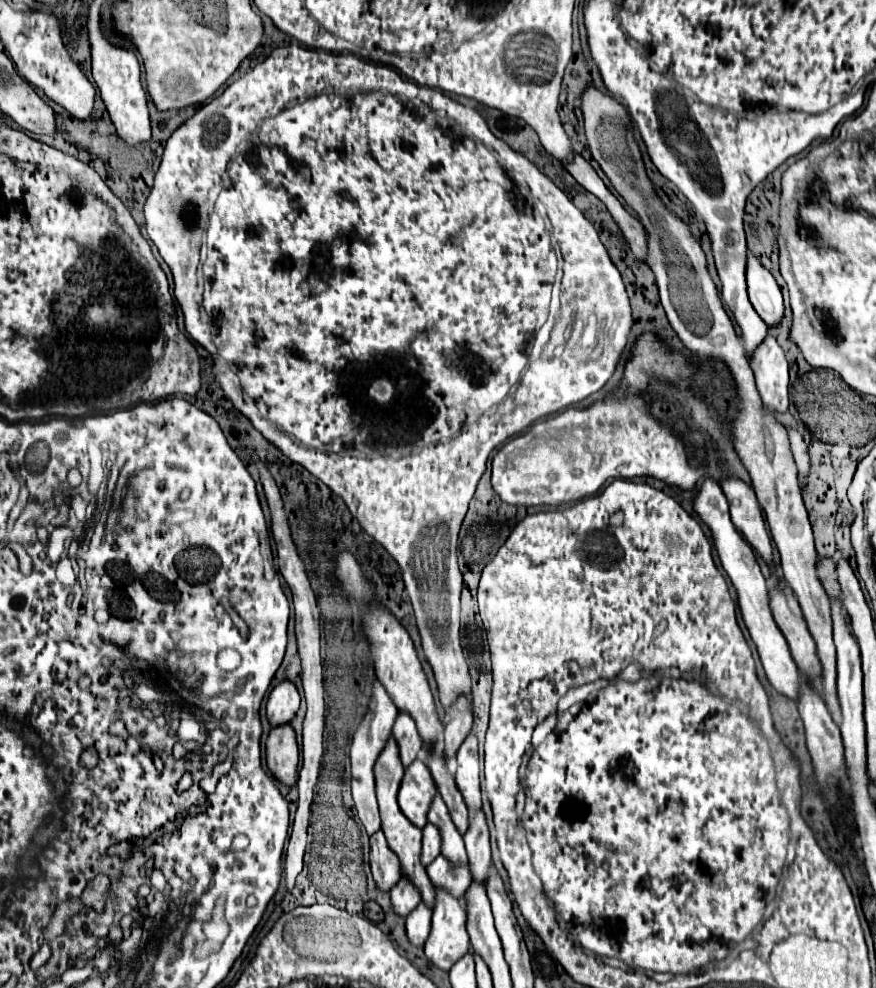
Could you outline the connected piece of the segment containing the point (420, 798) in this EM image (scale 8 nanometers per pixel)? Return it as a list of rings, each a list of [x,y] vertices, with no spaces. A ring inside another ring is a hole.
[[[417,759],[409,767],[409,771],[405,771],[405,777],[399,789],[399,807],[405,813],[405,817],[419,829],[423,829],[427,823],[429,803],[433,801],[435,793],[437,793],[437,787],[433,783],[431,771],[425,767],[421,759]]]

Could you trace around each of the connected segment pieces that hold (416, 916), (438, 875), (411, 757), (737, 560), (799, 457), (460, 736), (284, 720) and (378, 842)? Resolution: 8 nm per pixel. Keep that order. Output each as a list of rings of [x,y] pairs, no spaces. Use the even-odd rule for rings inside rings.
[[[419,903],[419,907],[407,917],[407,937],[413,945],[421,947],[429,935],[429,929],[431,929],[431,911],[423,903]]]
[[[437,857],[431,865],[427,865],[427,875],[435,887],[445,887],[453,897],[461,899],[471,883],[469,867],[453,867],[445,857]]]
[[[399,713],[395,727],[393,727],[393,739],[397,741],[397,747],[399,747],[399,759],[401,759],[403,767],[407,769],[409,763],[413,763],[419,757],[417,739],[421,739],[417,733],[415,721],[407,713]]]
[[[705,479],[705,483],[701,485],[701,489],[697,491],[695,497],[695,511],[699,513],[699,517],[707,523],[707,527],[713,533],[715,539],[715,547],[721,559],[723,569],[727,571],[727,575],[731,577],[731,583],[737,589],[739,595],[739,607],[743,613],[743,621],[749,629],[749,635],[753,639],[753,643],[757,645],[763,669],[767,673],[769,683],[785,697],[797,701],[799,693],[801,693],[801,679],[799,679],[799,669],[789,653],[789,645],[781,633],[781,629],[777,627],[773,615],[771,615],[771,607],[769,607],[769,585],[765,581],[765,577],[759,571],[759,563],[755,559],[755,553],[751,549],[751,545],[741,537],[741,533],[735,529],[735,525],[731,523],[729,517],[729,503],[721,491],[721,487],[713,481],[713,479]]]
[[[787,429],[787,433],[789,433],[789,441],[791,441],[791,449],[793,449],[793,457],[795,457],[799,475],[807,475],[807,471],[809,471],[809,455],[807,455],[805,441],[795,429]]]
[[[459,699],[449,711],[449,723],[445,727],[445,743],[443,743],[443,751],[445,751],[445,759],[455,759],[457,749],[461,747],[461,743],[467,739],[467,735],[471,733],[471,725],[473,725],[473,713],[469,709],[469,703],[465,699]]]
[[[289,681],[279,683],[271,691],[269,701],[267,701],[267,719],[269,719],[271,727],[291,723],[297,709],[299,709],[299,693],[297,693],[295,685]]]
[[[377,831],[377,835],[371,835],[371,873],[373,873],[375,885],[385,893],[389,893],[397,885],[397,879],[401,879],[399,859],[389,849],[383,831]]]

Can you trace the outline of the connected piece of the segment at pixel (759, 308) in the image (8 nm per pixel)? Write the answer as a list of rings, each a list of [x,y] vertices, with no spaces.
[[[747,253],[745,277],[751,305],[769,327],[775,327],[783,317],[783,297],[775,277],[751,253]]]

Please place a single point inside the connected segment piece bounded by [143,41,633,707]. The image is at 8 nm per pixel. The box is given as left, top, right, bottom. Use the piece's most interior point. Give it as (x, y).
(348, 268)

